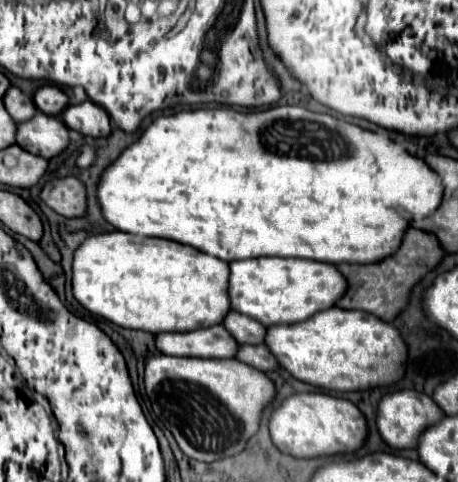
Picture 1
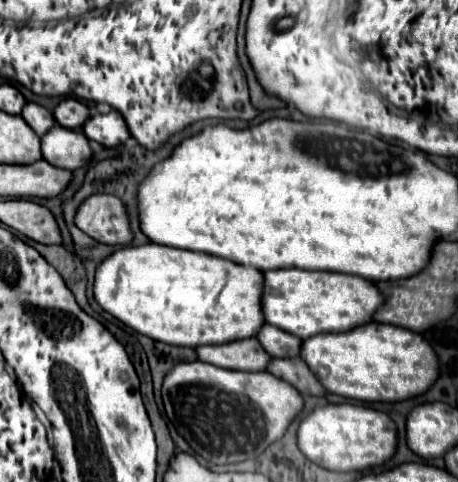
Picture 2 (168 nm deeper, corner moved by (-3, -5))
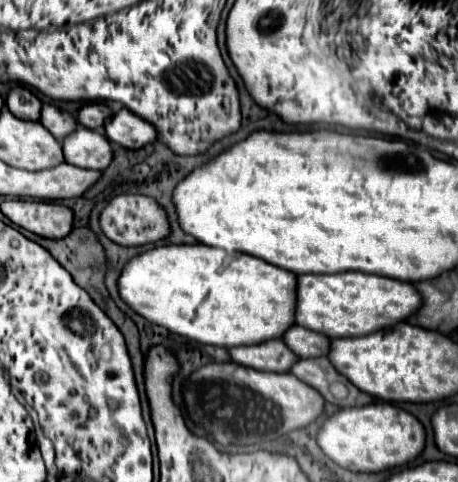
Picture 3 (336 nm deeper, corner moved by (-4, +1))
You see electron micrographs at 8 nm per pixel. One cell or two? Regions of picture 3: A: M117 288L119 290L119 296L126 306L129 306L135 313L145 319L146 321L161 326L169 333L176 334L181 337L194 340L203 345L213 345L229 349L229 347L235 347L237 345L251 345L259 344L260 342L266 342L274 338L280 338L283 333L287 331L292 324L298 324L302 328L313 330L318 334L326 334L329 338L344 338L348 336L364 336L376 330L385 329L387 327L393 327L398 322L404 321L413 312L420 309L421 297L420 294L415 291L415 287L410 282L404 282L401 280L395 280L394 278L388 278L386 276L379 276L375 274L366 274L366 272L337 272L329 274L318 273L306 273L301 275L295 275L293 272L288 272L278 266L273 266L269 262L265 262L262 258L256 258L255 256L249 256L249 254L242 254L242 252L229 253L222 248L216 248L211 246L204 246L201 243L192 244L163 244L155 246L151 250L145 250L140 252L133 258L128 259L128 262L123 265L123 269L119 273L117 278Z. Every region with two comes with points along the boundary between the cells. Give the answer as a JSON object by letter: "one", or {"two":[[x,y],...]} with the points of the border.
{"A":{"two":[[296,275],[294,299],[294,322]]}}

